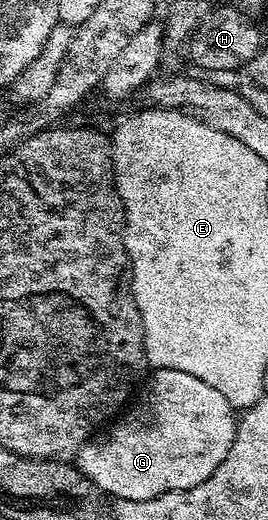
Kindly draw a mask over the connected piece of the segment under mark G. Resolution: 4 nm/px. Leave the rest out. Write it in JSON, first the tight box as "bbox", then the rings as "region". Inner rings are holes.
{"bbox":[76,368,236,500],"region":[[[155,368],[149,380],[150,388],[141,389],[138,408],[132,409],[126,420],[115,419],[109,426],[95,432],[76,454],[76,467],[97,486],[99,492],[114,500],[147,500],[165,492],[200,486],[200,482],[207,480],[216,466],[228,458],[228,450],[232,450],[236,409],[220,390],[208,386],[208,382],[200,382],[200,378],[193,374],[184,374],[184,370]]]}

